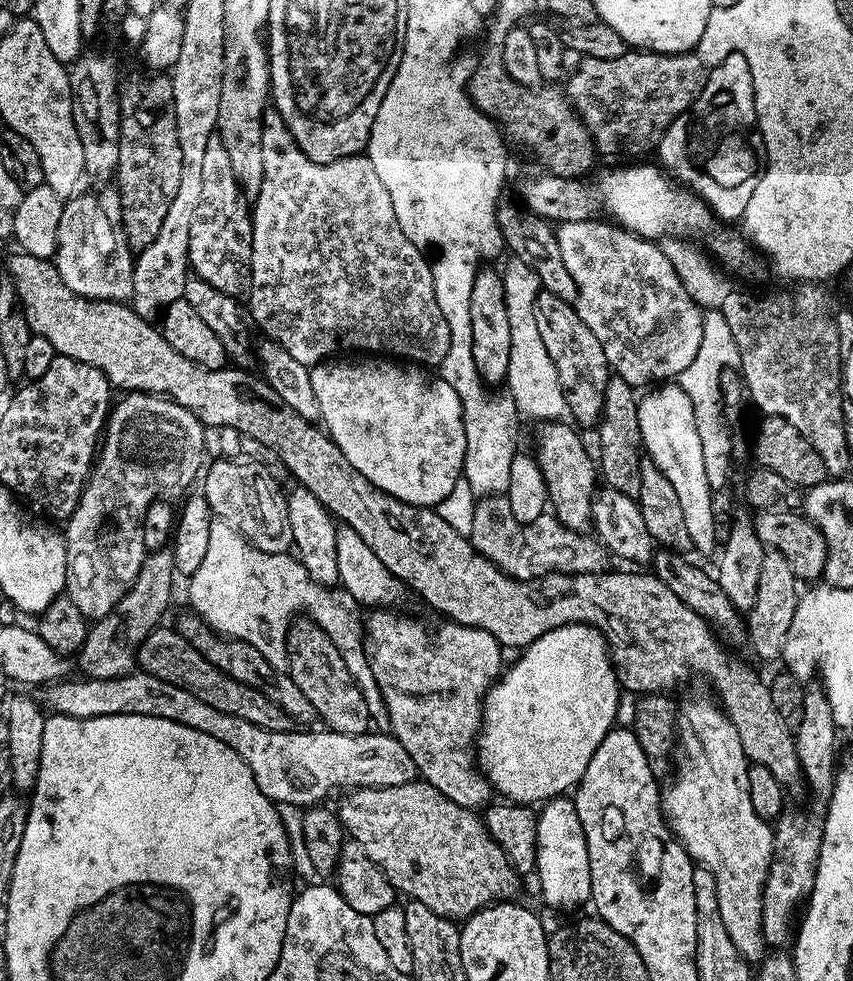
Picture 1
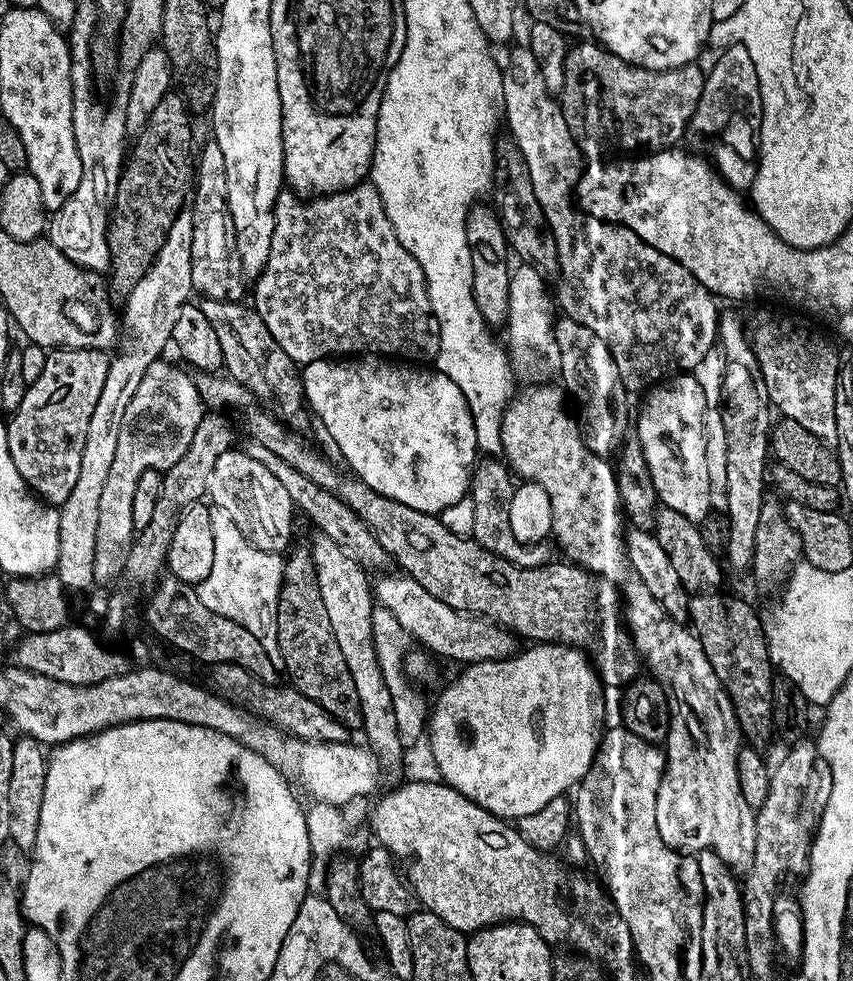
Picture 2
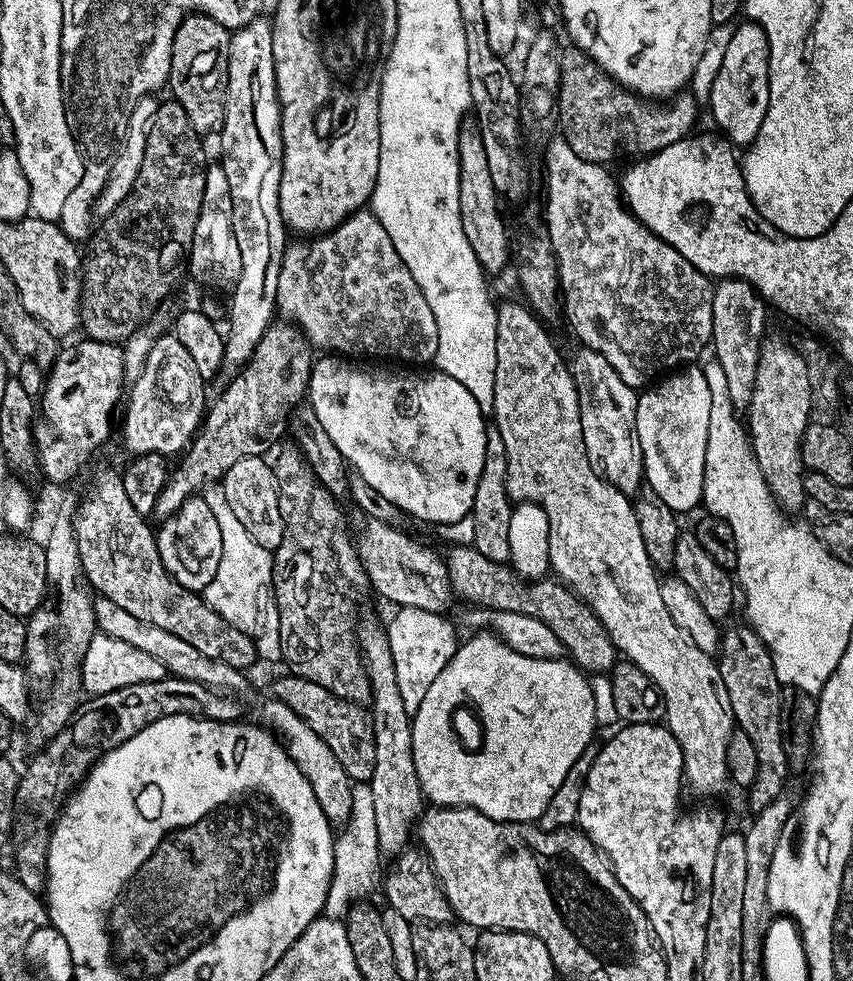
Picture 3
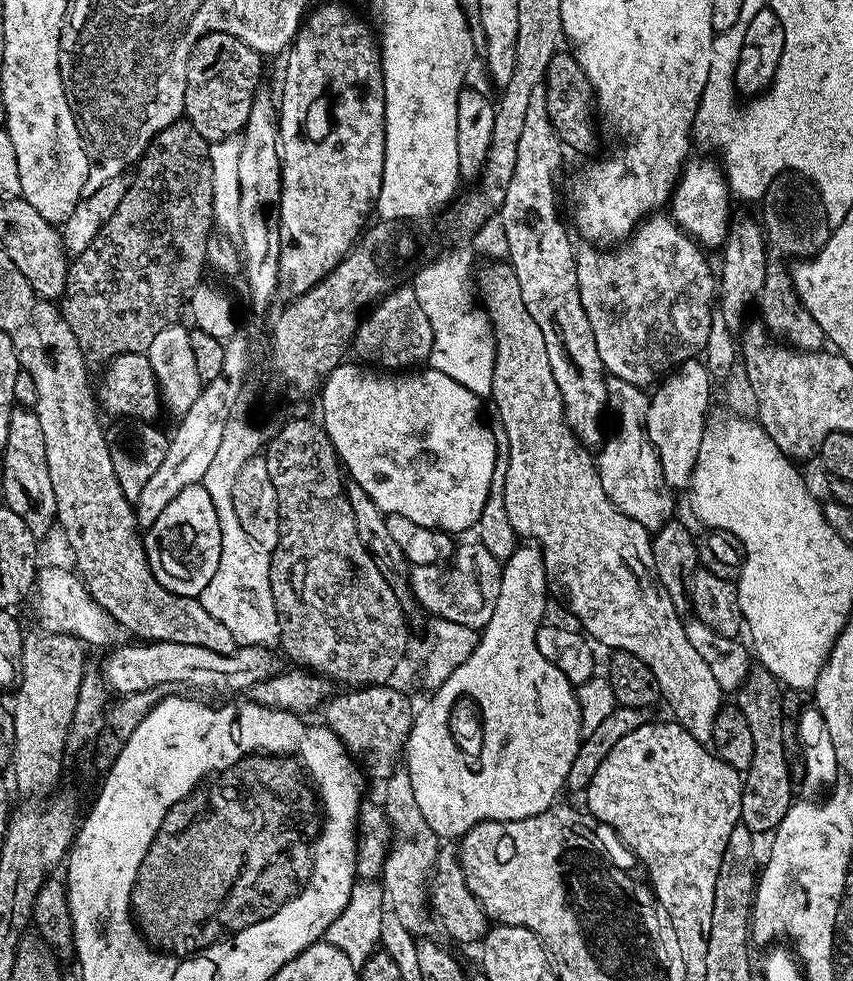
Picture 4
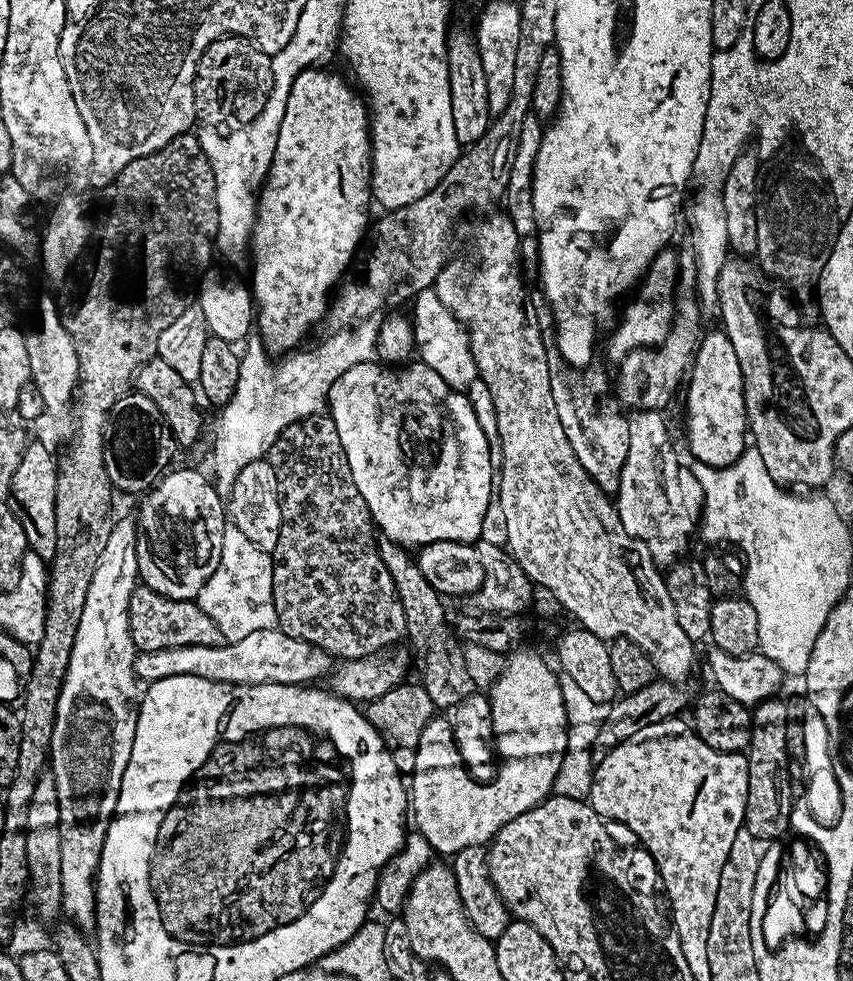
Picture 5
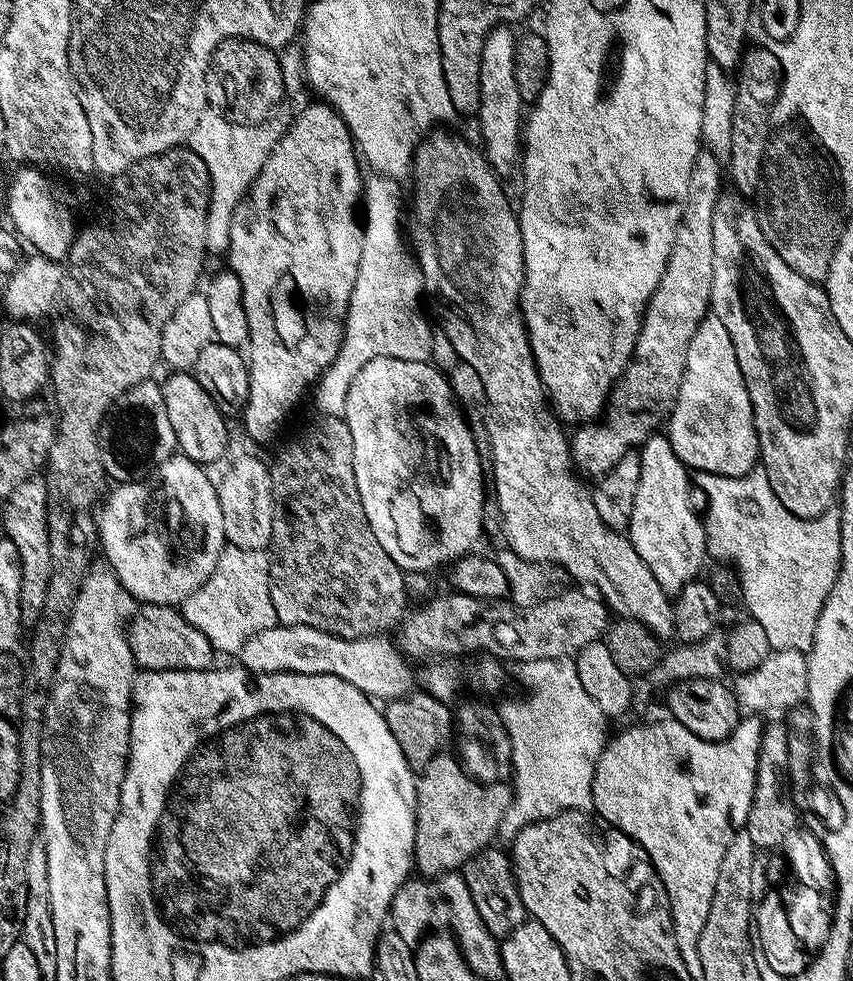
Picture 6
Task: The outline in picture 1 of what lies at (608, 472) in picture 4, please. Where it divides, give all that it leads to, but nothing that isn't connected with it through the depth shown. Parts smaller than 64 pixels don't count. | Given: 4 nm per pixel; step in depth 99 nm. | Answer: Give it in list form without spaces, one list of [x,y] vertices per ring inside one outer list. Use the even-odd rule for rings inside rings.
[[[542,290],[538,294],[534,302],[534,318],[538,331],[542,334],[542,343],[546,345],[546,354],[550,354],[558,370],[558,382],[569,404],[569,417],[577,425],[599,425],[604,405],[604,391],[610,375],[602,342],[598,342],[598,338],[594,338],[593,332],[590,331],[590,326],[586,326],[586,322],[578,318],[573,305],[562,302],[562,298],[557,298],[549,292]]]

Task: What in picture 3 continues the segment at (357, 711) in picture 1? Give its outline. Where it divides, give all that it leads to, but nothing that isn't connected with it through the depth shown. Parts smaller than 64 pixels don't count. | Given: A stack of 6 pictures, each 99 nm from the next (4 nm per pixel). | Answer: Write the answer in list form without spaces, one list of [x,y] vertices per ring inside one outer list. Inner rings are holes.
[[[283,448],[275,453],[274,469],[276,487],[280,490],[284,533],[272,558],[272,589],[276,595],[280,619],[280,654],[283,663],[288,663],[287,671],[291,675],[318,682],[318,686],[326,686],[330,694],[364,706],[371,701],[372,687],[364,673],[364,661],[360,659],[356,643],[351,596],[369,587],[368,576],[356,553],[353,537],[350,534],[348,537],[344,516],[336,506],[337,499],[320,484],[299,448]]]

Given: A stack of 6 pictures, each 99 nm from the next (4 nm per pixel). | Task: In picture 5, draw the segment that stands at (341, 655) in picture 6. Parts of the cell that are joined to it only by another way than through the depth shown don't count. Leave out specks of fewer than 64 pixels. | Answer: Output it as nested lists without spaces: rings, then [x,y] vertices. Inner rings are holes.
[[[279,626],[254,630],[247,638],[218,646],[174,646],[140,652],[134,662],[137,681],[151,682],[175,676],[210,678],[223,684],[298,684],[307,685],[326,661],[325,653],[302,638],[286,634]]]

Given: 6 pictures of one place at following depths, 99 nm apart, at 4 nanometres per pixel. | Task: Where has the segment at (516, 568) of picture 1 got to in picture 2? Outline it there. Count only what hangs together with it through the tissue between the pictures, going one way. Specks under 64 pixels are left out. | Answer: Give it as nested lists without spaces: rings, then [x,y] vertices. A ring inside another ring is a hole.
[[[484,458],[475,465],[470,485],[470,495],[474,502],[474,528],[470,536],[487,552],[501,556],[506,562],[516,564],[519,568],[534,568],[541,559],[539,552],[541,549],[518,542],[518,538],[514,538],[514,530],[510,530],[510,502],[513,487],[514,476],[507,463],[496,458]]]

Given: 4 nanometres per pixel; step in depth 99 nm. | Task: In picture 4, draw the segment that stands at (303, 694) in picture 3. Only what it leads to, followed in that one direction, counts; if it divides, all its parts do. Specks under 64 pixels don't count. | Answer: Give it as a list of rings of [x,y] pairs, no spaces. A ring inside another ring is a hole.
[[[373,684],[348,690],[345,696],[333,695],[327,704],[323,705],[323,723],[331,728],[349,753],[361,752],[370,763],[376,764],[380,756],[392,760],[403,753],[408,743],[408,731],[412,728],[414,708],[408,705],[408,700],[388,684]]]

